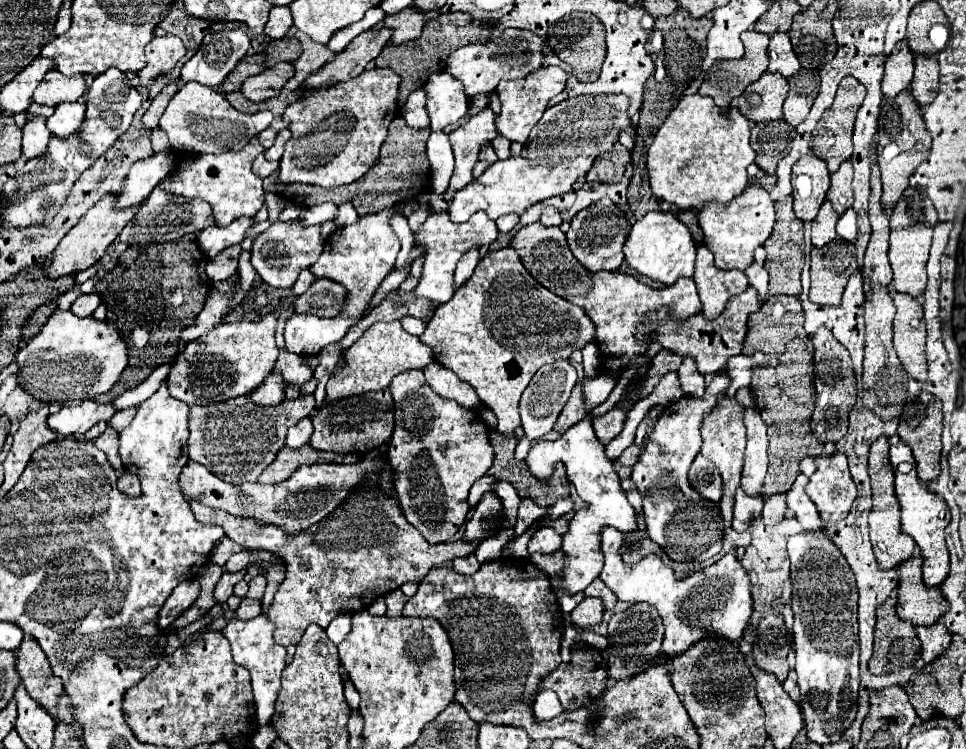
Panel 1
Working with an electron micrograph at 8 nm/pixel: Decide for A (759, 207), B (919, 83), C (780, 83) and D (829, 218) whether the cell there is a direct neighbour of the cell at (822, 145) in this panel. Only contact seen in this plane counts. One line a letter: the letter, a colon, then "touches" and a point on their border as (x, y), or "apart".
A: apart
B: apart
C: apart
D: apart

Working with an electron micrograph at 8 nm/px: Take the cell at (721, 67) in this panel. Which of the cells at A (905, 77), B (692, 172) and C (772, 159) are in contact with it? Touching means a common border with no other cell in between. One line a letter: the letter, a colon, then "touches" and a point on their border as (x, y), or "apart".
A: apart
B: touches (713, 101)
C: apart

